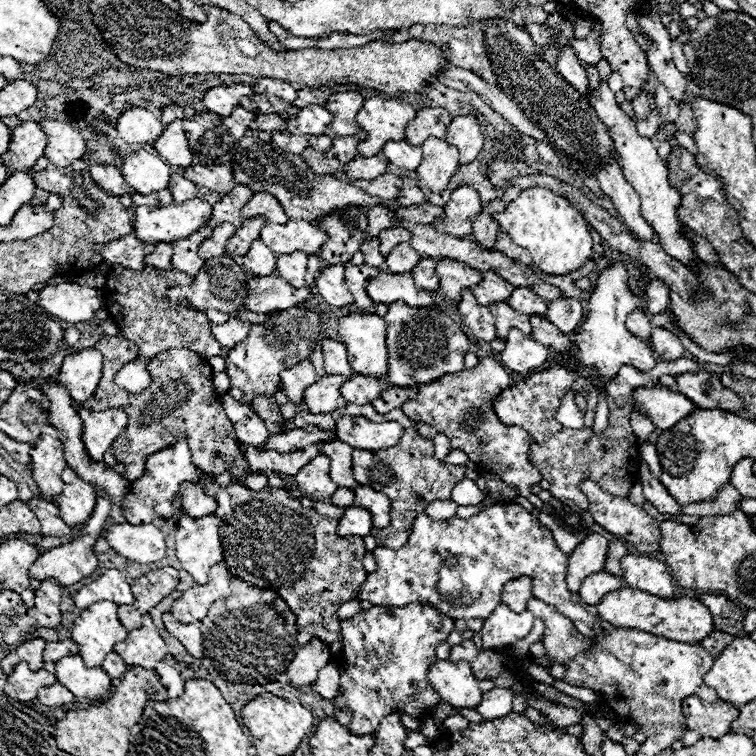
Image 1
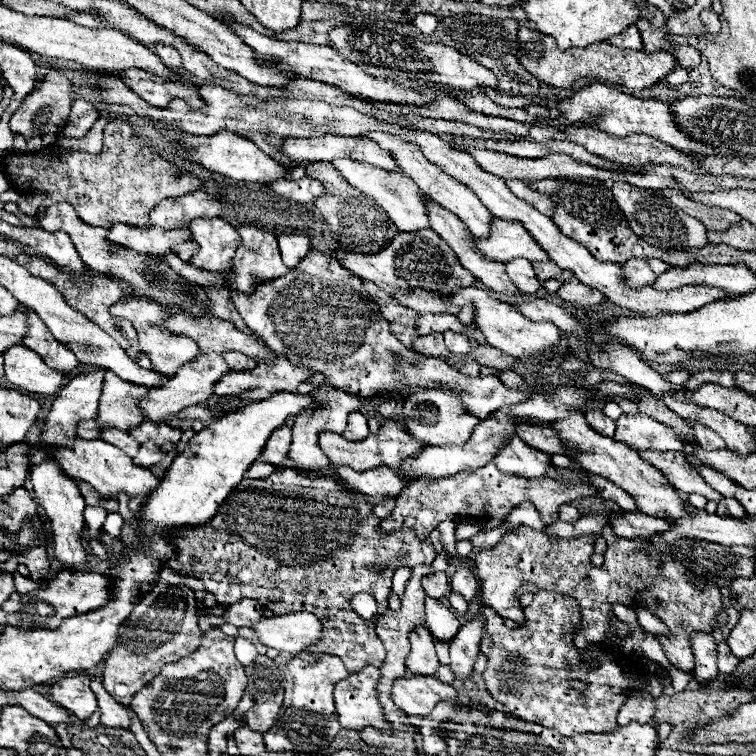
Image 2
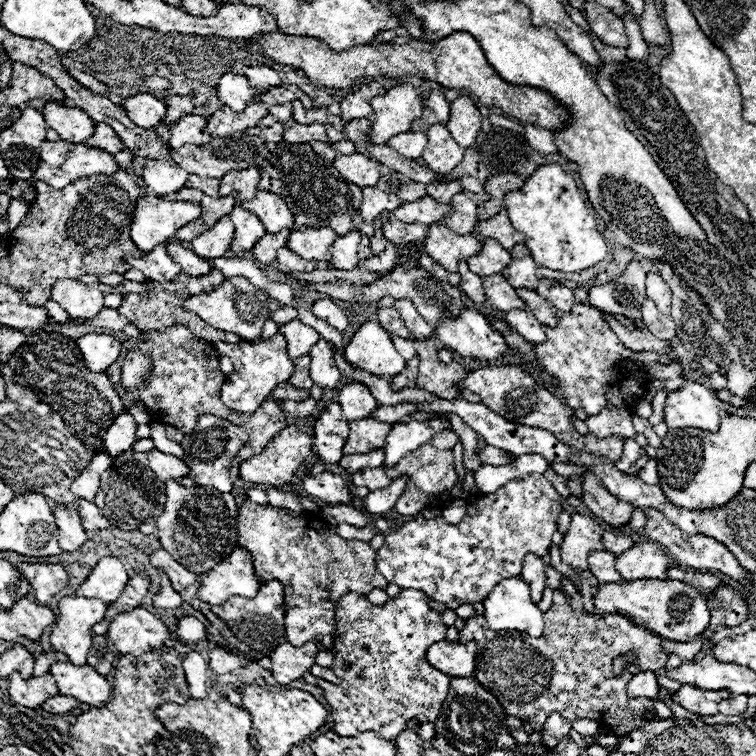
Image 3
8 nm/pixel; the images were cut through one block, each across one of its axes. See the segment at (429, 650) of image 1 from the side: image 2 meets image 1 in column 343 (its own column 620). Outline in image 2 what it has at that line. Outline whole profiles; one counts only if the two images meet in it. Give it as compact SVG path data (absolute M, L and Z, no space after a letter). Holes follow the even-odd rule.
M538 590L534 594L534 602L524 608L524 613L524 626L508 628L502 624L502 618L494 612L494 608L482 608L482 614L488 622L480 642L482 654L488 656L488 668L482 676L494 700L502 702L510 714L516 714L528 722L542 724L546 728L554 728L560 734L616 730L616 716L620 712L620 706L632 692L640 690L644 684L644 672L640 672L642 668L634 660L630 660L630 666L618 666L616 660L610 658L608 648L612 646L612 638L614 654L620 654L620 644L630 634L630 628L614 618L610 628L610 640L602 642L602 646L590 646L586 654L578 654L572 640L574 628L580 622L580 614L578 604L570 596ZM558 612L564 612L564 616ZM592 658L600 660L600 668L594 672L582 670L580 664ZM634 668L638 668L638 672L634 672ZM570 678L586 682L586 688L570 688L566 684Z

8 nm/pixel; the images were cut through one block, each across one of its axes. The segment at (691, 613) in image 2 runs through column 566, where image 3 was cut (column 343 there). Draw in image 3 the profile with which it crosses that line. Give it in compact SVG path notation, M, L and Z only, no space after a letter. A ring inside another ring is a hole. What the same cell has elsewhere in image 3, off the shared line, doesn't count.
M246 500L238 510L238 546L252 554L254 572L260 580L278 580L284 586L284 610L286 610L286 640L292 646L304 646L306 642L322 644L324 650L332 650L336 636L336 604L348 594L368 594L374 588L386 590L386 578L376 570L376 552L368 542L344 540L336 534L334 526L316 522L310 514L288 514L274 506L260 506Z

